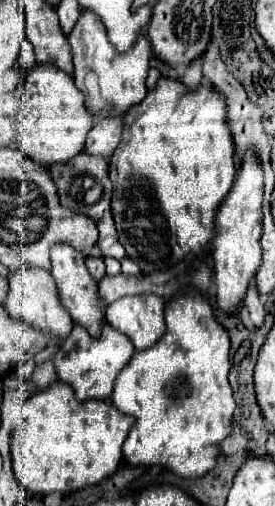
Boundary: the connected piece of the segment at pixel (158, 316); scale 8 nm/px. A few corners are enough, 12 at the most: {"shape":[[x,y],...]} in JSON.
{"shape":[[118,299],[106,319],[144,351],[164,335],[164,299]]}

